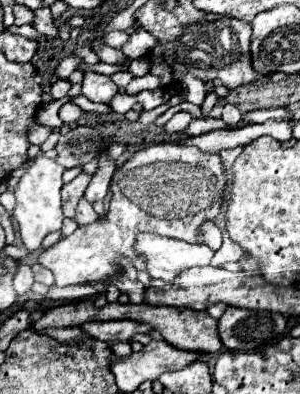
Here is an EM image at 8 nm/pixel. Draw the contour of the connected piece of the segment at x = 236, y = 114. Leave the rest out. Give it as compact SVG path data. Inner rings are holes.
M227 103L227 105L223 107L223 117L221 117L221 119L223 119L227 125L231 125L231 127L237 125L237 123L241 121L241 117L243 117L243 113L241 113L235 105Z

